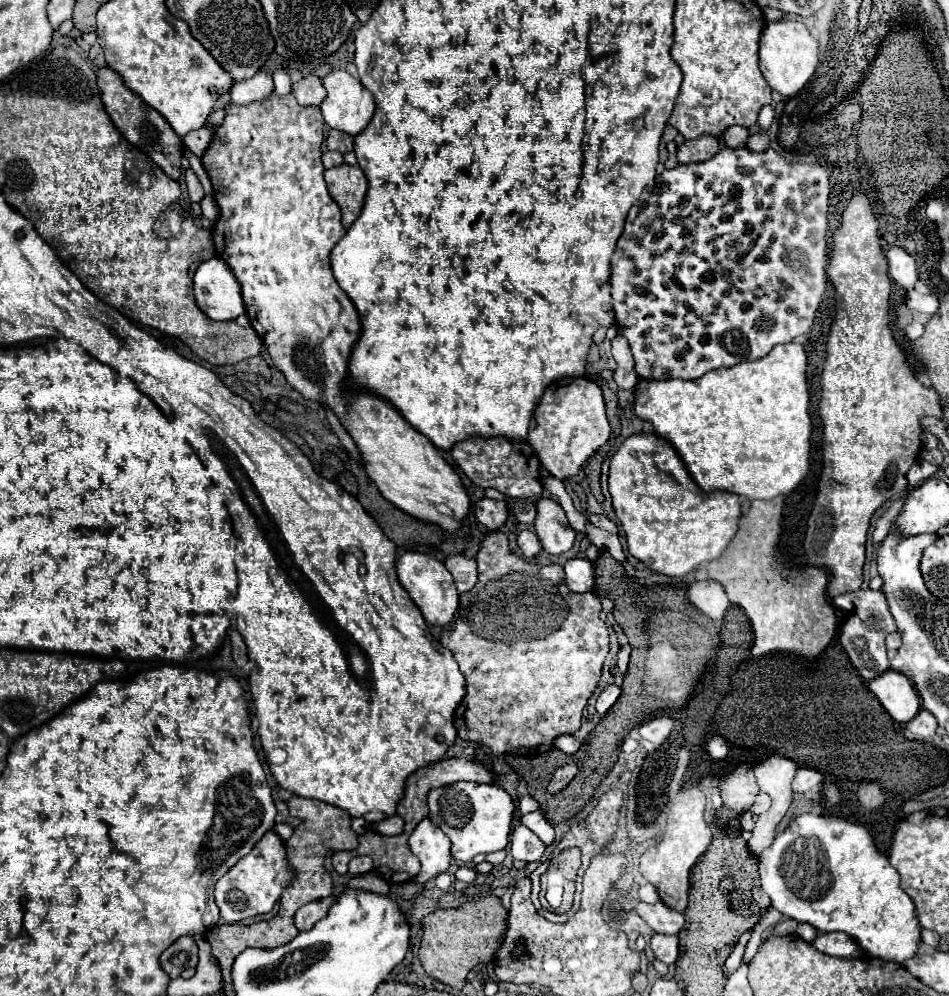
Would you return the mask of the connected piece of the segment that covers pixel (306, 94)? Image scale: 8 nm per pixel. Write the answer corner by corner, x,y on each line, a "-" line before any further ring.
311,73
311,75
303,77
301,81
293,83
293,91
291,93
295,95
299,105
321,105
321,101
327,95
321,79
315,73

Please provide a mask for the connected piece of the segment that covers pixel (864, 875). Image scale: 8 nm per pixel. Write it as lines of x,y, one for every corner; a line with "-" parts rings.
803,813
775,837
773,845
759,855
761,889
771,897
771,905
797,923
809,923
819,931
843,931
851,935
871,957
903,963
917,953
921,927
915,917
913,901
899,887
899,873
877,849
871,831
841,815

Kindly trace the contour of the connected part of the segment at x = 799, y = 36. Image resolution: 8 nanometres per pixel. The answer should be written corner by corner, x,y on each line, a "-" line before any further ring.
781,19
781,21
765,23
765,29
763,29
761,41
759,41
759,61
761,61
759,63
761,73
767,79
769,87
781,95
791,97
809,83
809,79
813,77
813,73
817,69
817,63
819,63
817,41
811,37
809,29
799,21

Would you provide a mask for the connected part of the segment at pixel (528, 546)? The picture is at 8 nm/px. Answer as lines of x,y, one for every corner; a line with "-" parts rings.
521,531
519,537
517,537
517,545
519,545
519,549
523,551
523,555
527,559
531,559
533,555
537,555
541,551
539,537
533,531

